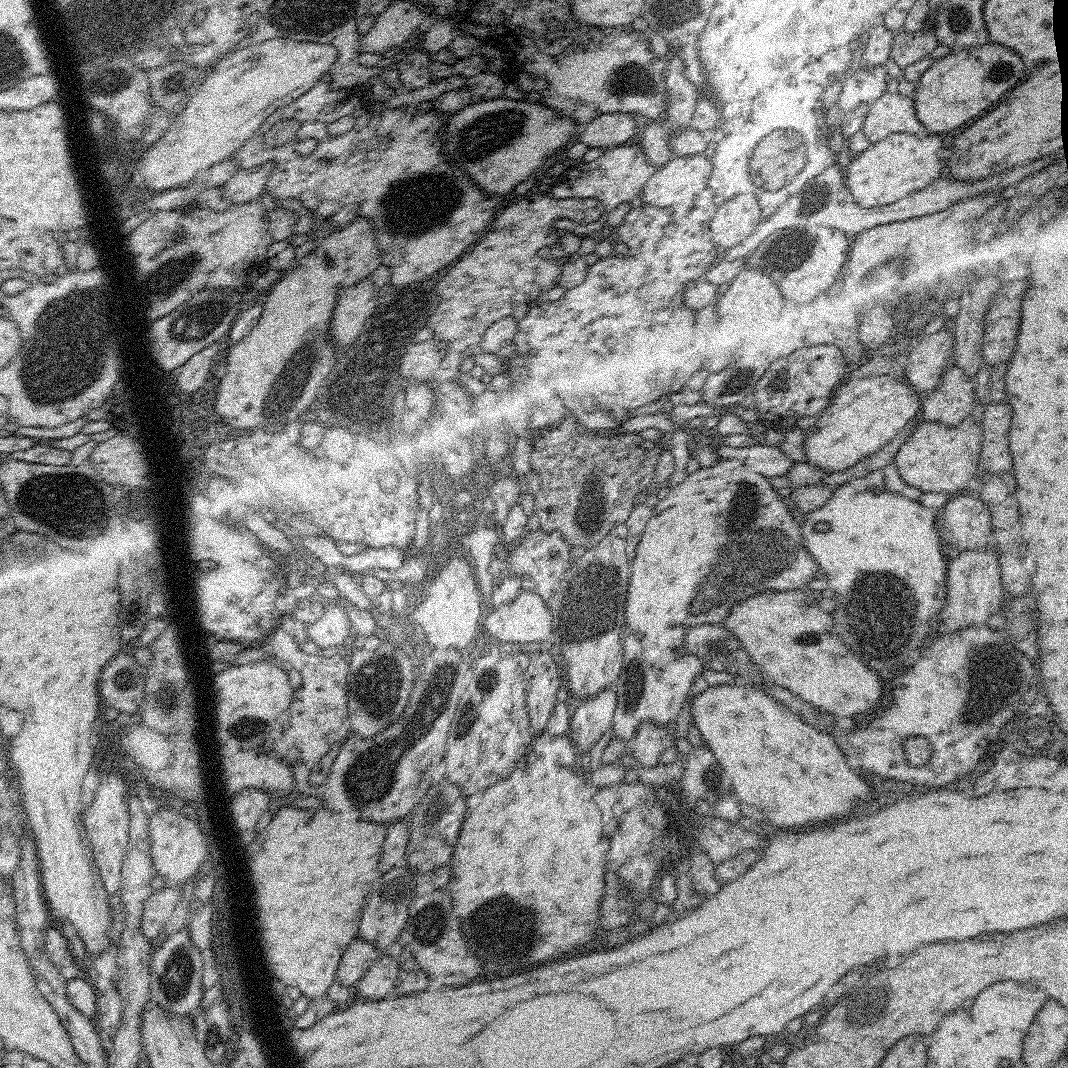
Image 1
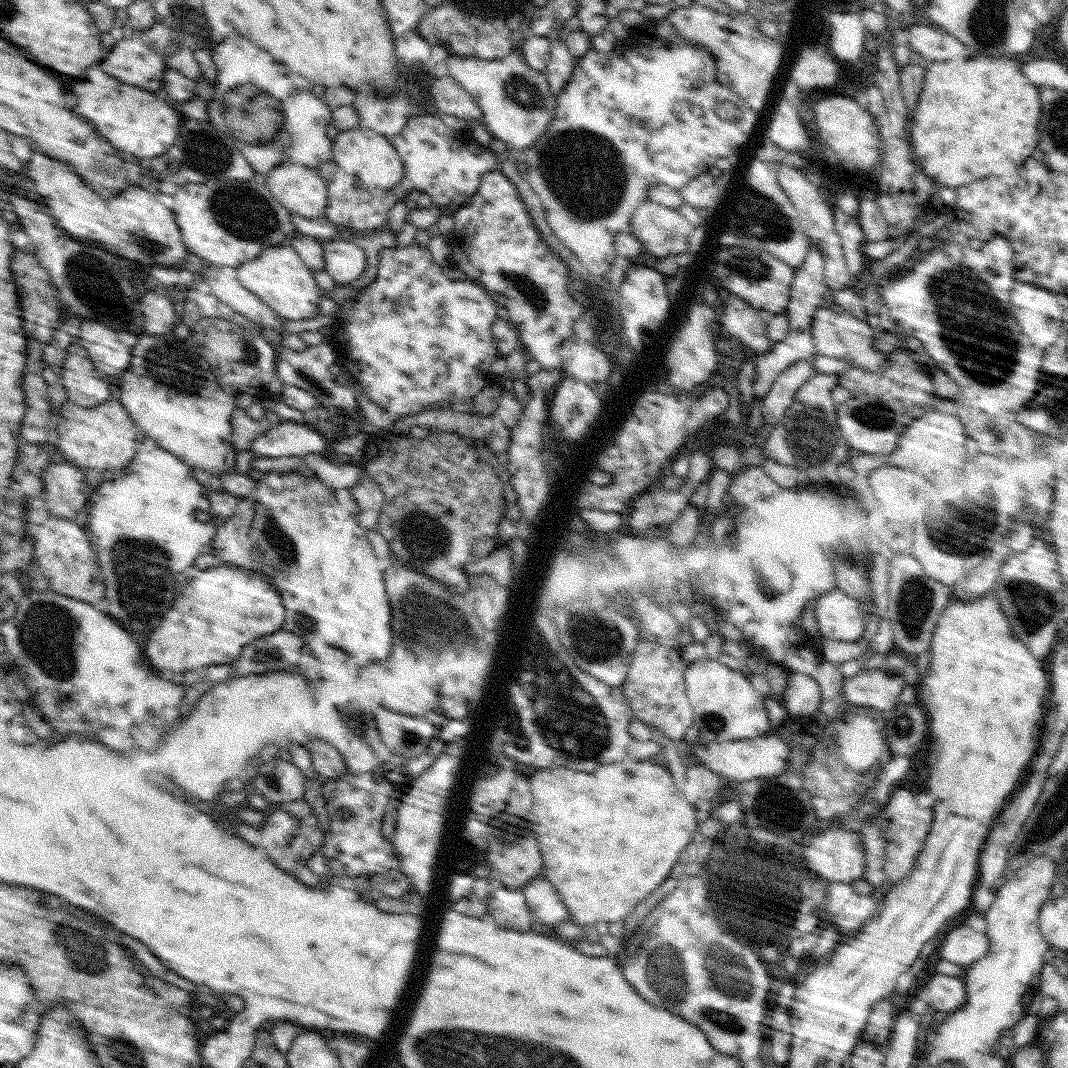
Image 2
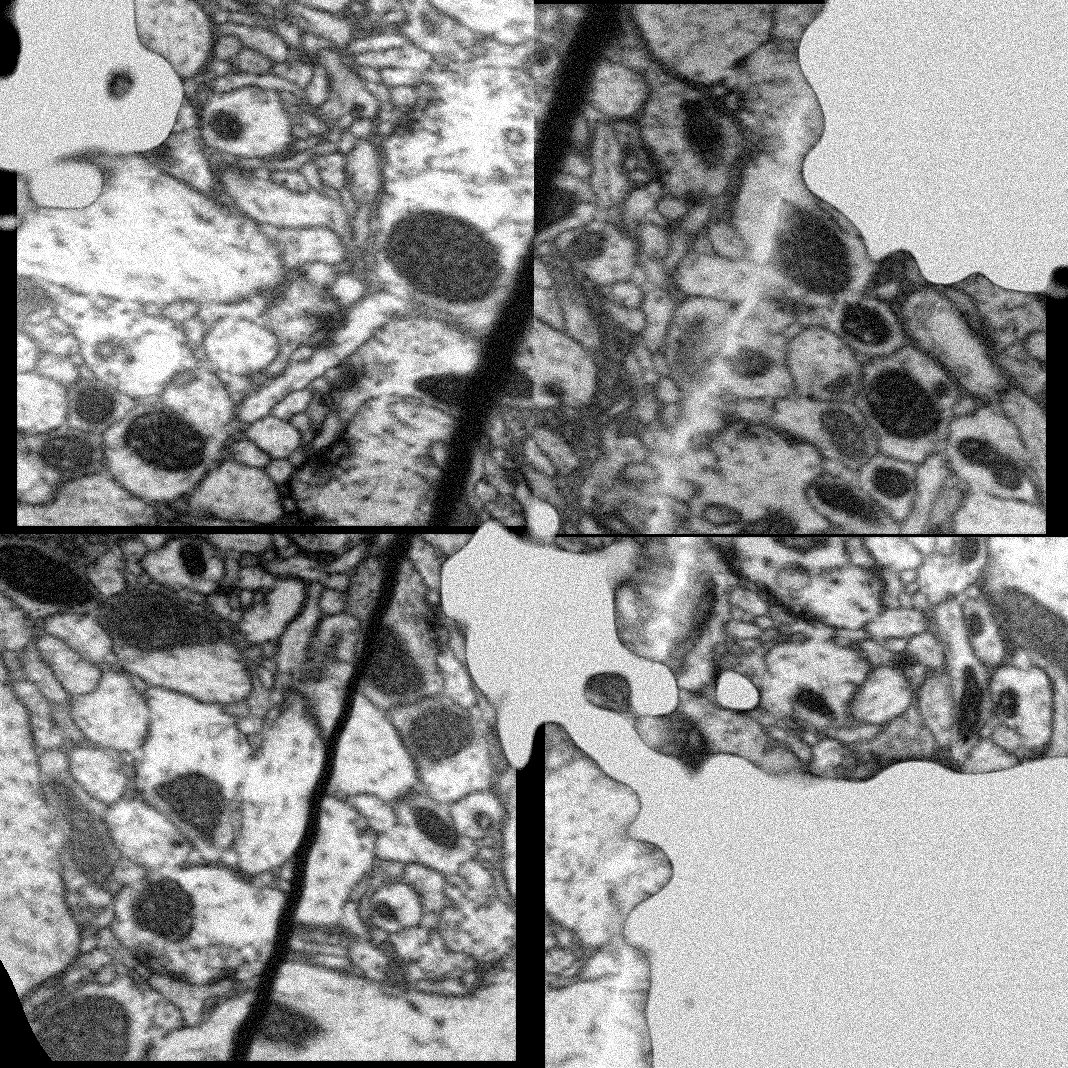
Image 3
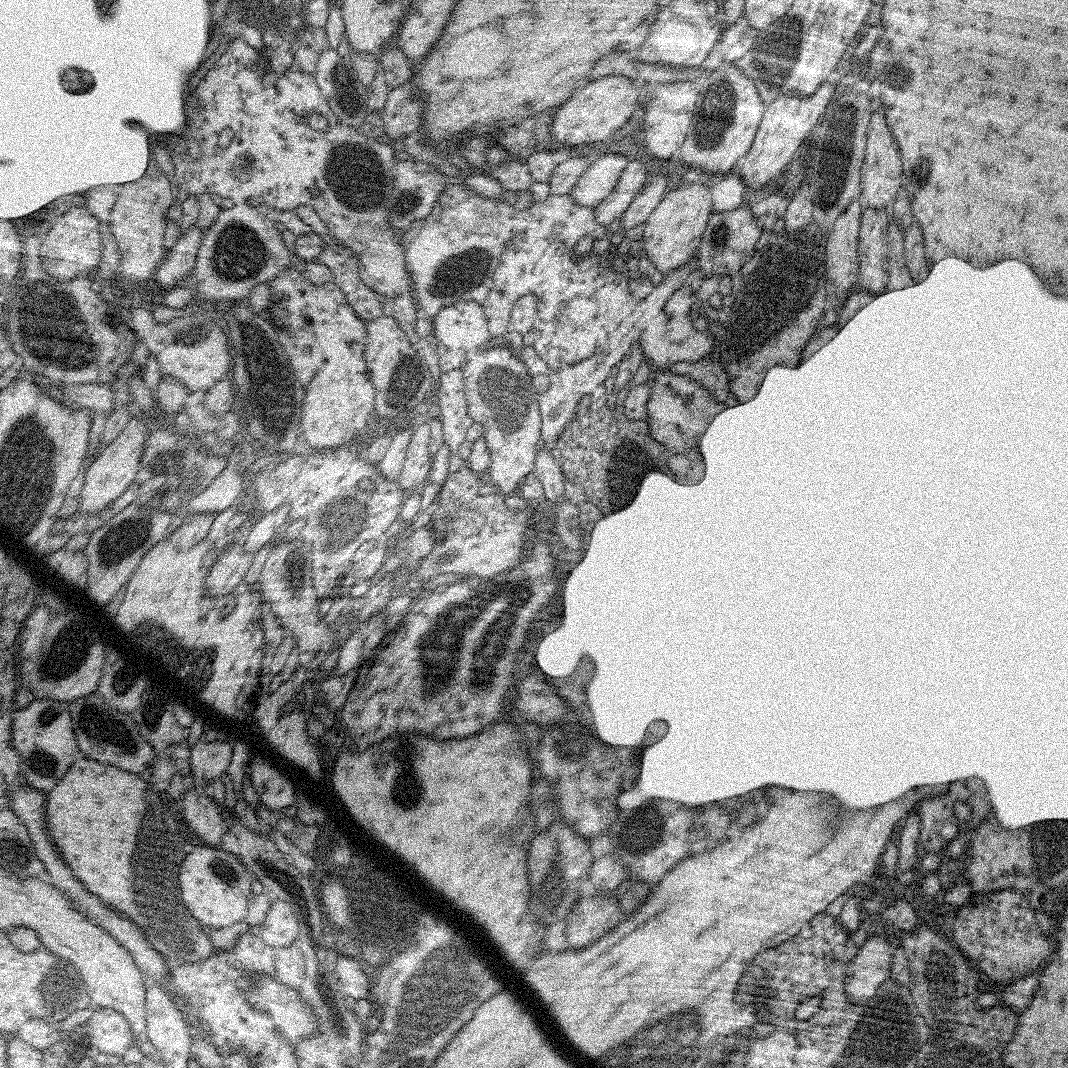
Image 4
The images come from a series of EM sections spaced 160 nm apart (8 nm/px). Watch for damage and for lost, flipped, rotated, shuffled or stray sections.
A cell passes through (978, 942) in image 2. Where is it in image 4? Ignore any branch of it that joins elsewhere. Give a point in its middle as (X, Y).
(167, 1029)

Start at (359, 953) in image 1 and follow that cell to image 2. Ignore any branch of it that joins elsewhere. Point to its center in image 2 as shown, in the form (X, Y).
(543, 903)

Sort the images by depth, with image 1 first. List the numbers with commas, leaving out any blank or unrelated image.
1, 2, 3, 4

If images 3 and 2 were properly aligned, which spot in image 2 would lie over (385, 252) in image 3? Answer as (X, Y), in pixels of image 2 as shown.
(542, 148)

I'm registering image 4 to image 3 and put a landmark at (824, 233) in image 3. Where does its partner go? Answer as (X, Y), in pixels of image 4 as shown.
(0, 468)

